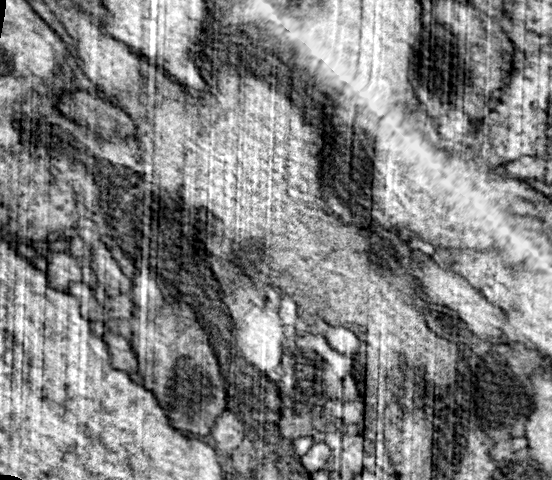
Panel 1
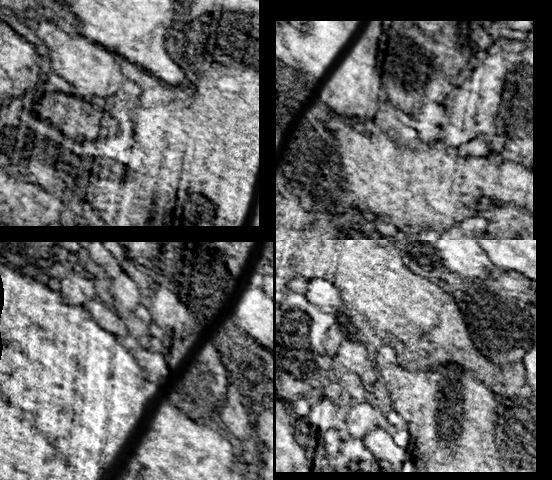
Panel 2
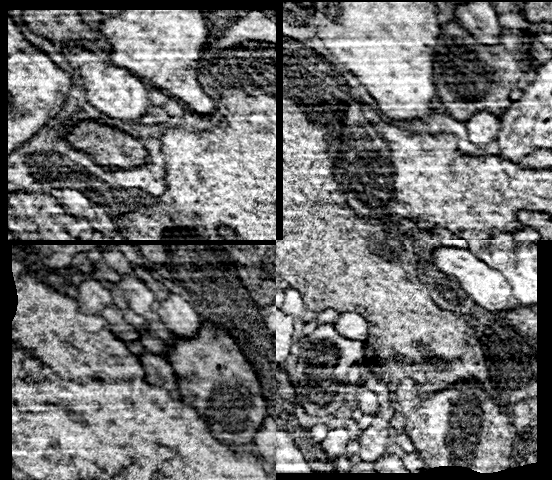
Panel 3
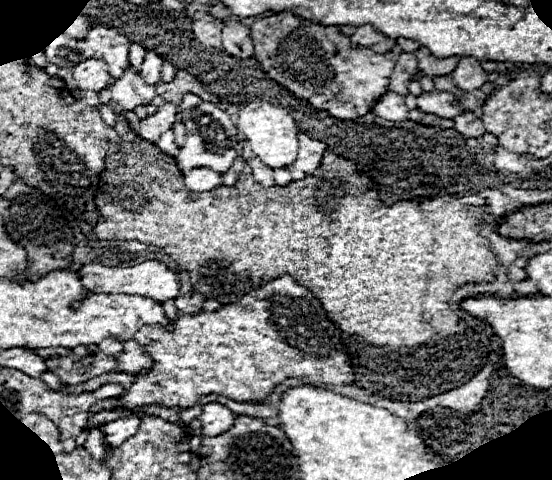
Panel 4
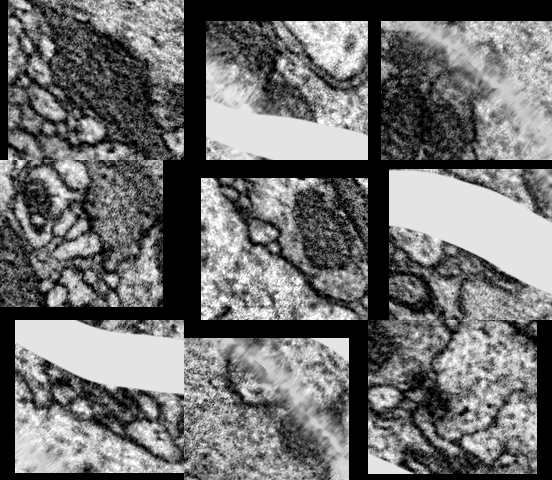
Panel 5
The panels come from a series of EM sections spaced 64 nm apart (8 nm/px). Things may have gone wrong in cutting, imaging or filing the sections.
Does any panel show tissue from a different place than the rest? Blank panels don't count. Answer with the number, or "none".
none

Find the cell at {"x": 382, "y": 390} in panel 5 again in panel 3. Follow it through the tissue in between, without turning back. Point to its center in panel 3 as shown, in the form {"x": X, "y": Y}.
{"x": 482, "y": 127}

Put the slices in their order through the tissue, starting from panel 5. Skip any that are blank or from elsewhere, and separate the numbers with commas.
5, 4, 1, 3, 2

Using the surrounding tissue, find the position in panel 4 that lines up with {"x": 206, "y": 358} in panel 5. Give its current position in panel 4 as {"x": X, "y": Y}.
{"x": 345, "y": 296}

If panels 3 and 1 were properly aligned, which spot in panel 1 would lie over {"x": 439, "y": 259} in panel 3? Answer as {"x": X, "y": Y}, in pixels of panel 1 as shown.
{"x": 438, "y": 285}

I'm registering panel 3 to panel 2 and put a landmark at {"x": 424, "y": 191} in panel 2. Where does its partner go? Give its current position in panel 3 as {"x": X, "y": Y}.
{"x": 478, "y": 204}

